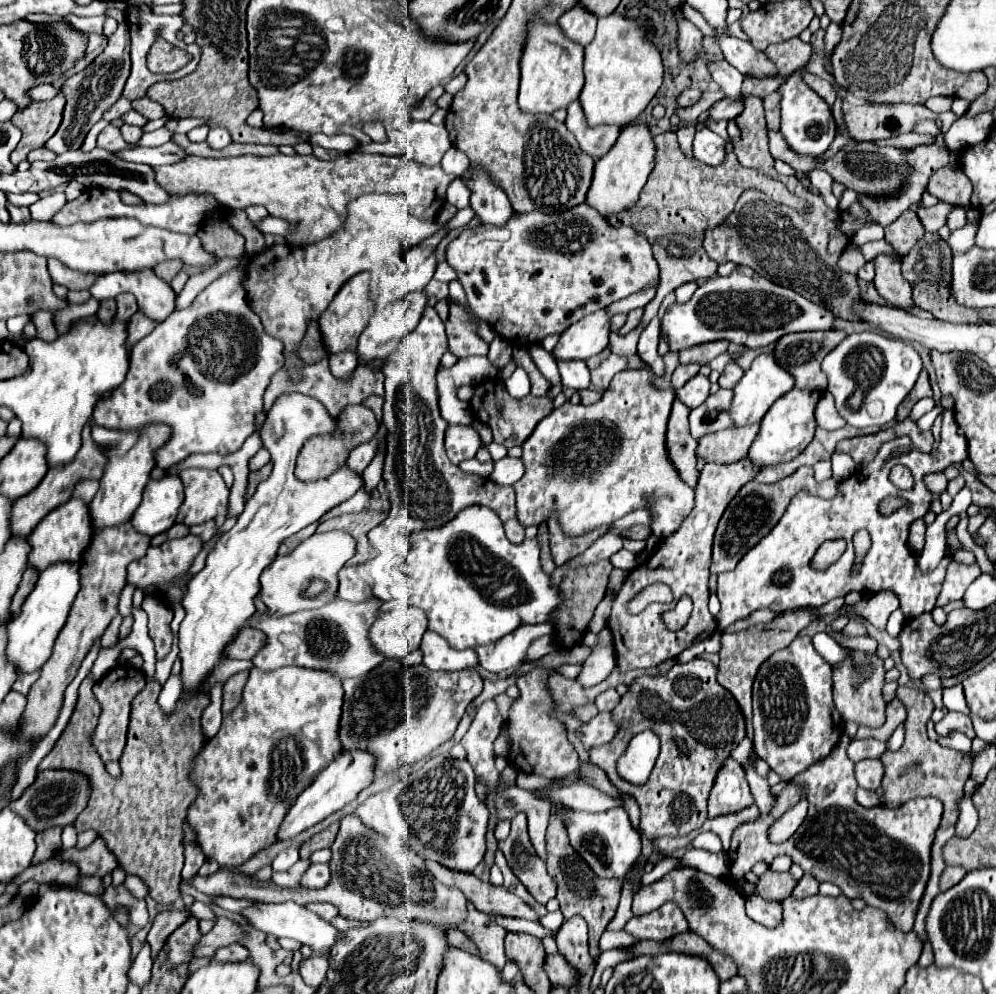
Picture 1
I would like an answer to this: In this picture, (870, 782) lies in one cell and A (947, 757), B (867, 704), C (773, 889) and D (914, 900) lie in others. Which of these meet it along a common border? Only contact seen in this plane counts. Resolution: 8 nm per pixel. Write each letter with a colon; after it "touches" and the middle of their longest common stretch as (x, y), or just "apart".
A: touches (883, 771)
B: apart
C: apart
D: touches (855, 774)

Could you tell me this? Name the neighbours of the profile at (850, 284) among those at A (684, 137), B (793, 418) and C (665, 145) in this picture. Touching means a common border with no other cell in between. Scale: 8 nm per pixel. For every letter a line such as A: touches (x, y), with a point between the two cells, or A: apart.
A: apart
B: apart
C: touches (733, 210)

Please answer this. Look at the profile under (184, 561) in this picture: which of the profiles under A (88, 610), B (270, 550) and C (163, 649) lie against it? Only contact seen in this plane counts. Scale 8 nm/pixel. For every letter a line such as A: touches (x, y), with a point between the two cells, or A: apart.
A: touches (133, 561)
B: touches (184, 590)
C: touches (161, 599)

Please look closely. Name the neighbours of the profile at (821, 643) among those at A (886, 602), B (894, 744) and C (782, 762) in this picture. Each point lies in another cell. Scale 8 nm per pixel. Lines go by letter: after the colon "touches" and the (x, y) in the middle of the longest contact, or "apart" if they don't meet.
A: apart
B: apart
C: touches (819, 653)

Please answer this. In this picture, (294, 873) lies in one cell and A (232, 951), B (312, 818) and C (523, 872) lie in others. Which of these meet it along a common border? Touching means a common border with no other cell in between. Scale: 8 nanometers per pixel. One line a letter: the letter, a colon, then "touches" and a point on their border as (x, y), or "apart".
A: apart
B: apart
C: apart

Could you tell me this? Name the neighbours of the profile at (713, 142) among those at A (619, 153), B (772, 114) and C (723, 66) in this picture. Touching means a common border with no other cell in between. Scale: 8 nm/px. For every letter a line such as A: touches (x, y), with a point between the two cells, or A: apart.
A: apart
B: apart
C: apart

